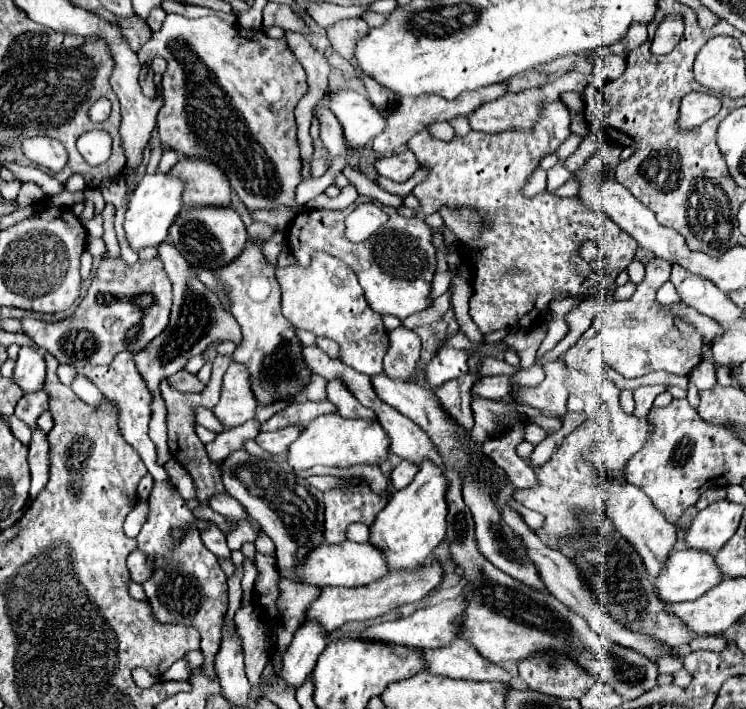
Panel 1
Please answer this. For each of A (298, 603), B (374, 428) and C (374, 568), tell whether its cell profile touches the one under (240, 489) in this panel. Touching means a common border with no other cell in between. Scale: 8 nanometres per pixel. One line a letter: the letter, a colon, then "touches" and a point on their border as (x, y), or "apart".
A: touches (288, 577)
B: touches (289, 467)
C: touches (303, 559)

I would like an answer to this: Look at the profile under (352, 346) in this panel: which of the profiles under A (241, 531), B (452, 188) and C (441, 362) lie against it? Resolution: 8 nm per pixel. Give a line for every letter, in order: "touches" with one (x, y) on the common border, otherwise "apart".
A: apart
B: apart
C: apart

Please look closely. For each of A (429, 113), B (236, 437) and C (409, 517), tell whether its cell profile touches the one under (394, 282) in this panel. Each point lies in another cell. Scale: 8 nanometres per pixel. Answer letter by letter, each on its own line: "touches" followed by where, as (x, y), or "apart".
A: apart
B: apart
C: apart

